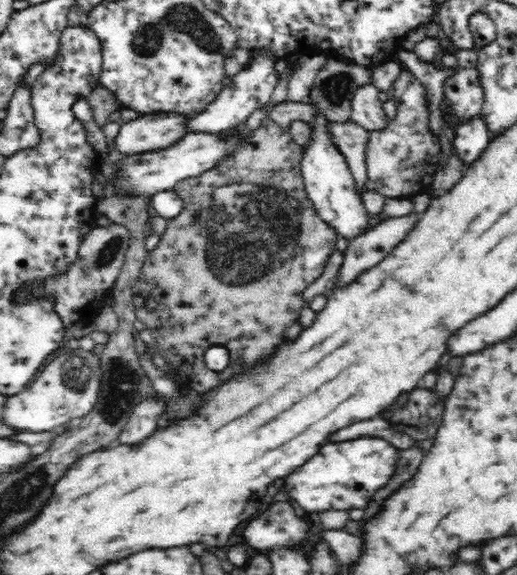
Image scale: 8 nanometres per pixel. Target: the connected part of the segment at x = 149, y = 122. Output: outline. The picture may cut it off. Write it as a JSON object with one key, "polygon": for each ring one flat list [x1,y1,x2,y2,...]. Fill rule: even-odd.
{"polygon":[[174,113,139,114,120,124,111,145,125,155,169,145,184,136,181,122,185,118]]}

